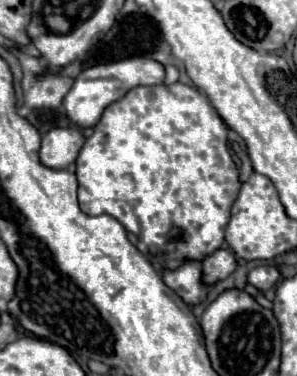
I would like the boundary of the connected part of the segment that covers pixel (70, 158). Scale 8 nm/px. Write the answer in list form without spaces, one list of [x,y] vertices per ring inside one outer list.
[[[53,128],[49,130],[39,148],[39,160],[47,168],[67,168],[75,162],[85,138],[75,128]]]

